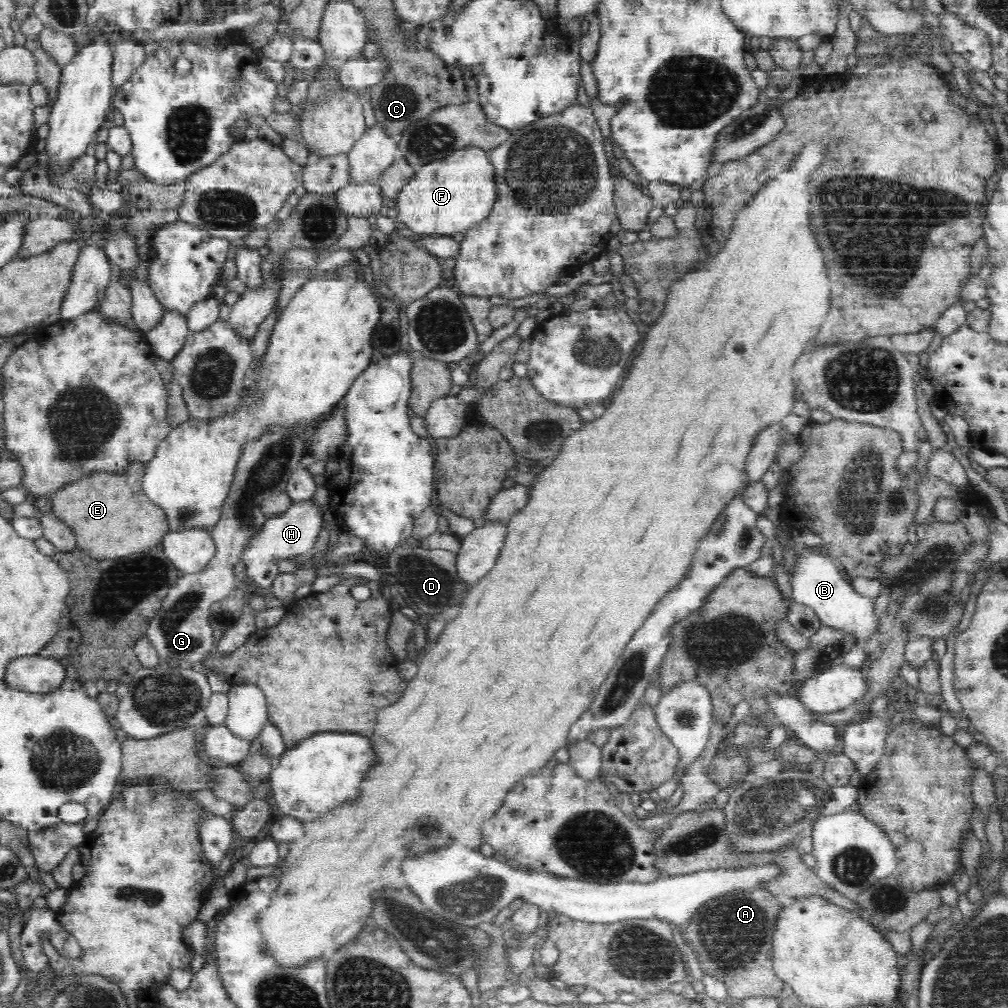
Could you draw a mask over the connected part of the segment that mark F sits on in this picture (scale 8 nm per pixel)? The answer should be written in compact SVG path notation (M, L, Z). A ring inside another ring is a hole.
M468 146L460 150L449 152L443 159L436 159L423 164L416 170L410 181L397 193L396 201L391 204L396 209L399 219L412 232L418 235L444 235L453 236L456 232L465 232L474 224L486 220L492 212L496 202L496 185L490 178L494 176L494 167L488 160L488 153L477 146Z

